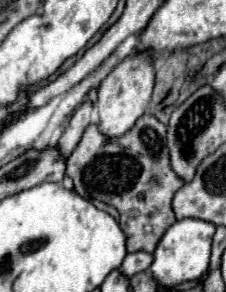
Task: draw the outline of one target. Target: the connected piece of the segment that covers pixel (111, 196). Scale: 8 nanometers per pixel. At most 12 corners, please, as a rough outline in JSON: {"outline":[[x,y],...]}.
{"outline":[[154,115],[90,123],[68,157],[78,195],[118,209],[128,253],[154,253],[184,185]]}

